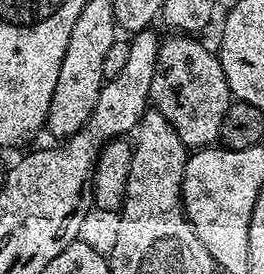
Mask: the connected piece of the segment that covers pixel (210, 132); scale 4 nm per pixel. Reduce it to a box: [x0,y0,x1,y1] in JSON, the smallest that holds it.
[150,32,233,148]

